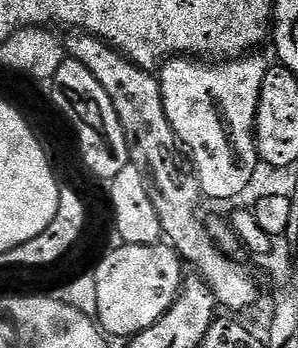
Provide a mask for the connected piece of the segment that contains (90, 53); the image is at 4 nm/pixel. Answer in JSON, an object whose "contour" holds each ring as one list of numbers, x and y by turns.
{"contour":[[73,34,70,40,67,40,67,52,72,59,83,62,91,74,95,74,95,79,103,90,111,98,111,106,115,106,115,114,119,114,119,126,123,126,123,134,127,138,129,147,129,162,139,166,143,178,149,187,151,202,155,202,155,214,159,214,161,223,161,235,174,248,182,261,189,264,200,276,205,284,213,291,218,305,222,309,230,308,230,313,241,314,244,308,249,308,257,300,257,284,253,281,253,276,240,264,239,259,234,258,221,250,220,245,213,240,209,233,206,221,201,220,201,200,203,193,201,183,197,181,197,173,193,171,193,161,189,159,181,139,175,134,171,126,171,121,167,118,167,110,163,110,163,90,161,89,160,79,150,69,140,68,135,62,131,62,120,50,107,43,106,40,100,40,97,36,88,34]]}

